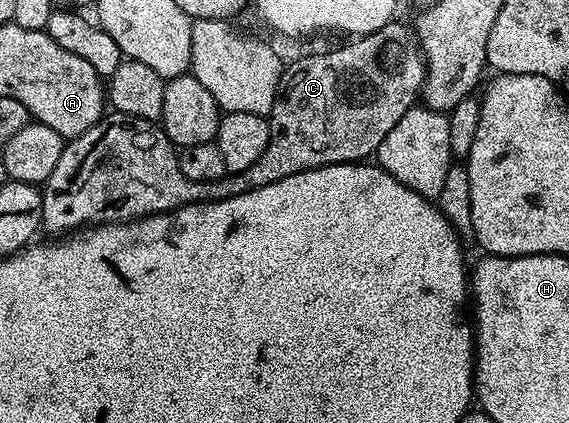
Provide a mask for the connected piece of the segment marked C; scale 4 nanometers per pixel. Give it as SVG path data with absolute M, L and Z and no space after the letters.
M398 19L389 21L387 25L376 31L355 36L353 39L347 40L350 42L347 45L340 46L339 49L330 49L327 53L314 53L311 57L302 57L299 61L292 62L291 65L289 62L282 75L278 98L275 100L275 105L268 116L270 138L264 155L260 155L260 159L256 163L252 163L252 167L248 167L239 173L231 173L218 181L193 181L188 179L188 175L184 175L184 171L180 171L179 150L168 139L168 135L162 130L161 124L143 117L133 117L127 113L107 112L96 124L88 127L88 131L84 131L79 137L69 138L63 144L62 154L56 163L56 168L52 171L52 175L48 175L48 179L44 182L44 188L41 190L42 229L45 232L50 232L50 235L70 235L83 227L113 225L116 221L137 221L139 217L151 217L153 213L171 213L173 209L179 209L185 205L194 205L198 201L219 201L236 195L244 195L256 187L268 187L268 183L280 183L280 179L284 179L288 175L296 175L300 171L312 171L329 165L352 165L373 158L377 154L380 143L384 143L384 135L388 135L388 131L392 131L392 127L396 127L396 123L400 123L400 119L404 119L407 111L415 108L422 86L426 84L426 58L422 55L422 48L418 45L418 39L414 35L413 28L409 24L401 25L400 21Z

